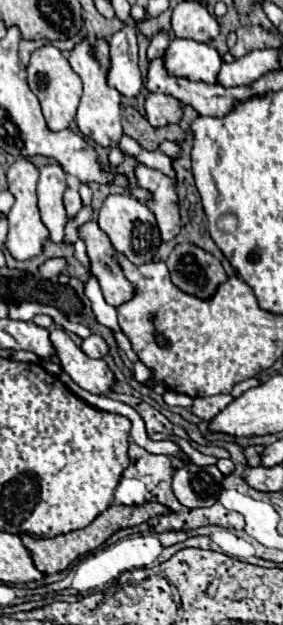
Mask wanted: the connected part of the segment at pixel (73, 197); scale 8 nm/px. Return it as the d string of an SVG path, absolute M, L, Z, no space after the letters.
M68 187L66 193L64 193L64 207L66 207L66 213L70 219L76 217L76 213L82 209L82 199L80 199L80 193L76 187Z

